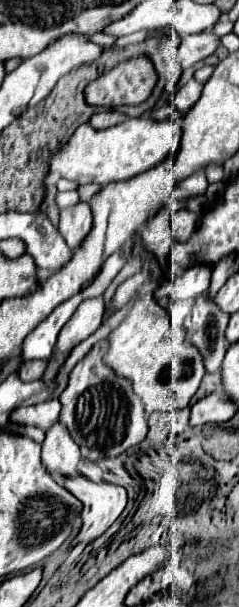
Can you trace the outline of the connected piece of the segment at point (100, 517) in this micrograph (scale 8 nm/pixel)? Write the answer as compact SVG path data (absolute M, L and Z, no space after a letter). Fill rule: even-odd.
M72 474L60 478L60 484L68 488L78 500L82 500L82 530L72 544L92 542L122 514L126 506L126 488L110 482L96 482L84 474Z

